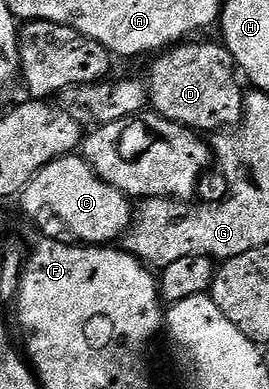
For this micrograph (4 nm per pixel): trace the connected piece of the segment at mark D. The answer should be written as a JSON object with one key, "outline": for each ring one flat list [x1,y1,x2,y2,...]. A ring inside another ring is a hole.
{"outline":[[188,40,171,47,149,68,146,81,151,109,161,118,197,132,224,132,235,128,241,125,246,97,246,90,236,83,237,64,232,53,219,41,196,41,200,40]]}

